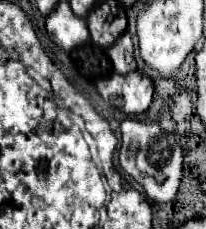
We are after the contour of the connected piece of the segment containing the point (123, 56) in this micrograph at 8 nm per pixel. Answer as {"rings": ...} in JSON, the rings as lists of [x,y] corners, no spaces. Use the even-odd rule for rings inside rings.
{"rings":[[[125,32],[109,50],[107,50],[111,62],[113,62],[113,68],[117,74],[131,74],[135,72],[135,60],[133,60],[133,42],[131,42],[131,36],[129,32]]]}

